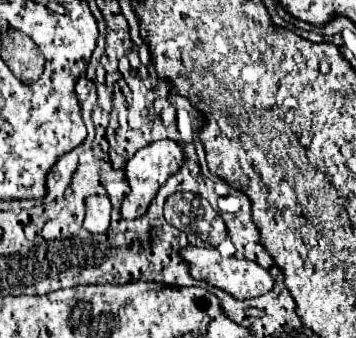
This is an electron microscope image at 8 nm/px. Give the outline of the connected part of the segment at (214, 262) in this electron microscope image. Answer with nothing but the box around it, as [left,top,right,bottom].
[180,247,274,299]

